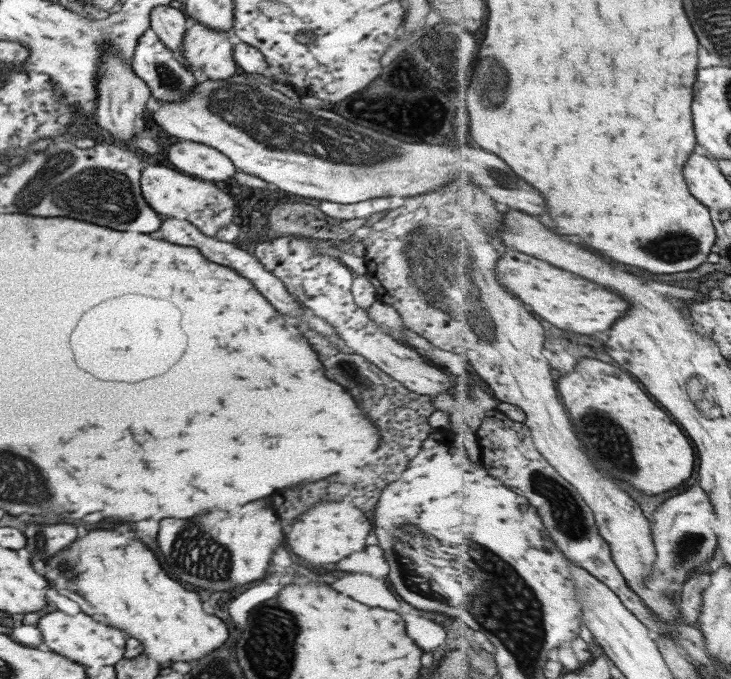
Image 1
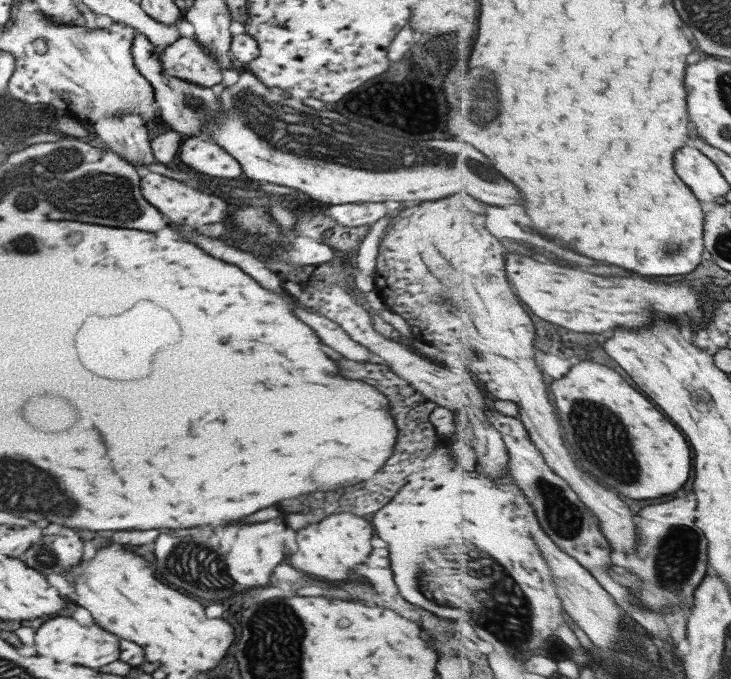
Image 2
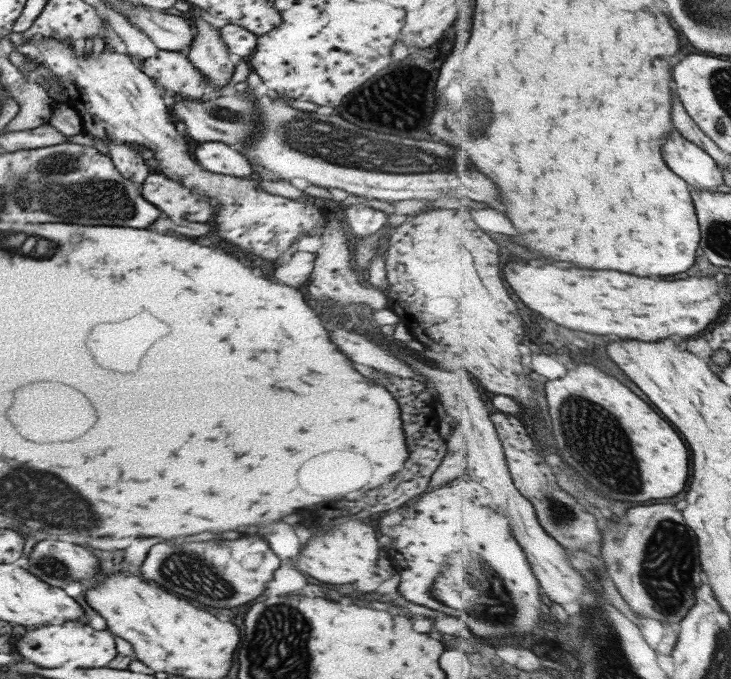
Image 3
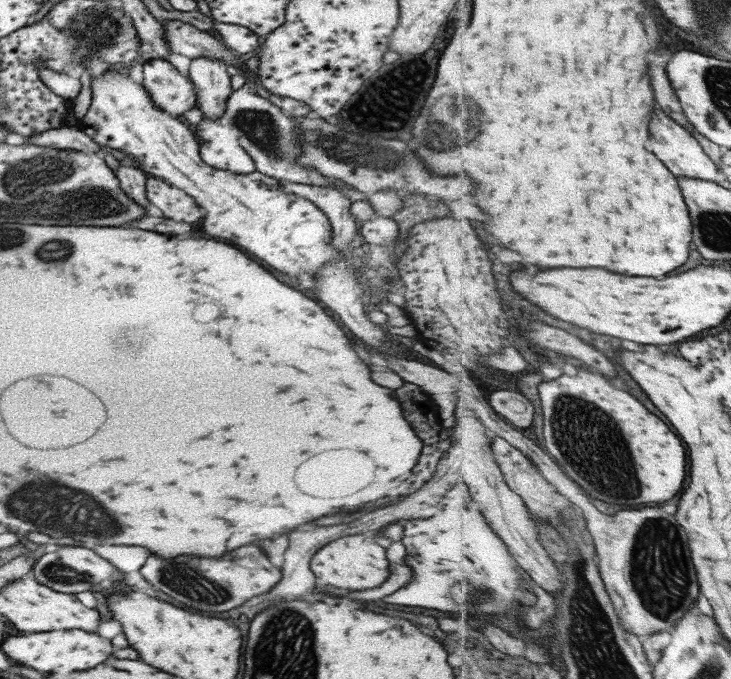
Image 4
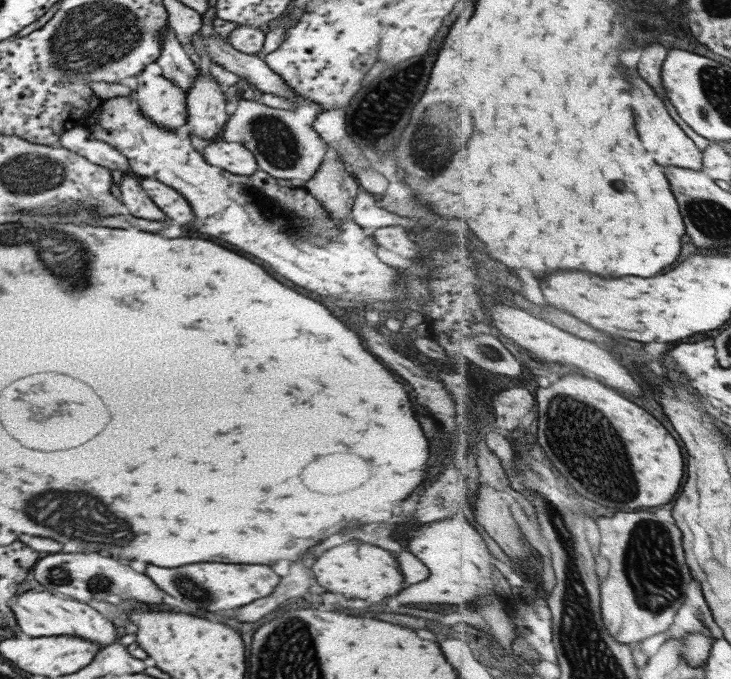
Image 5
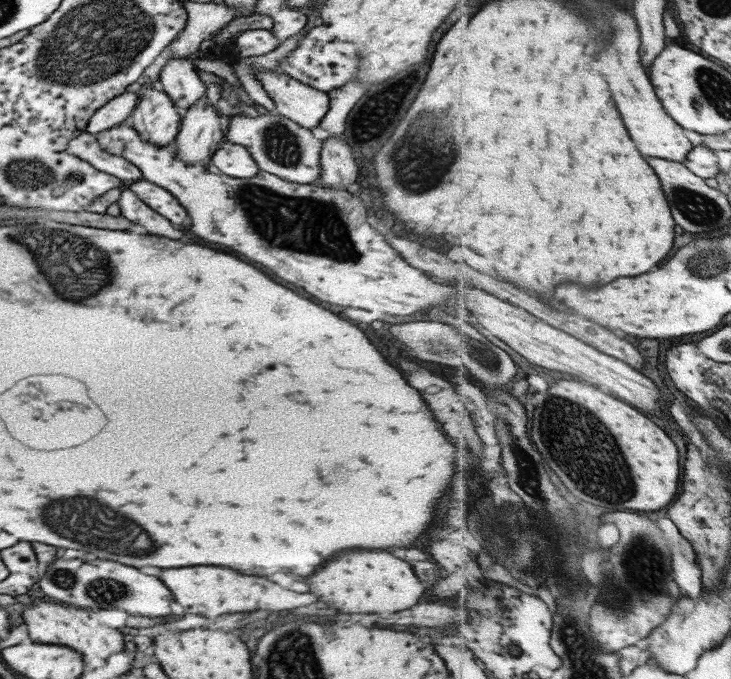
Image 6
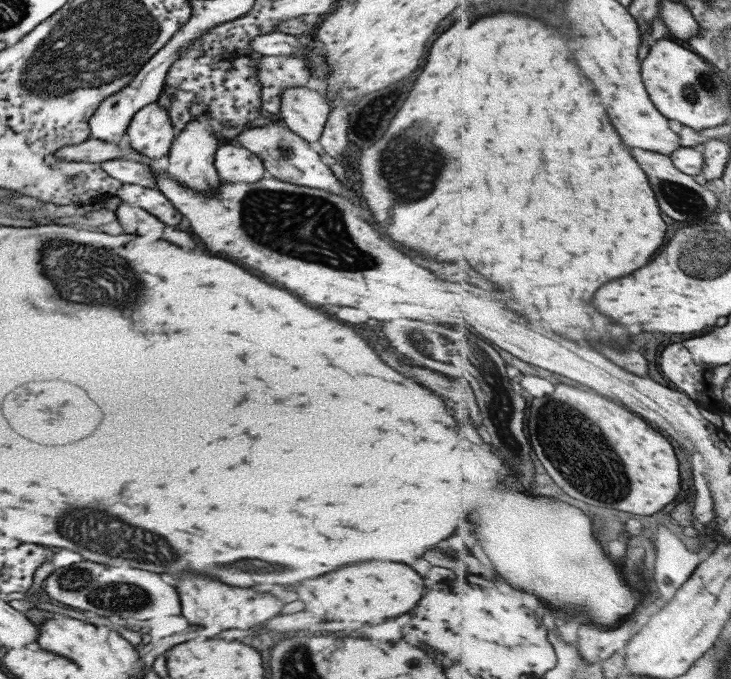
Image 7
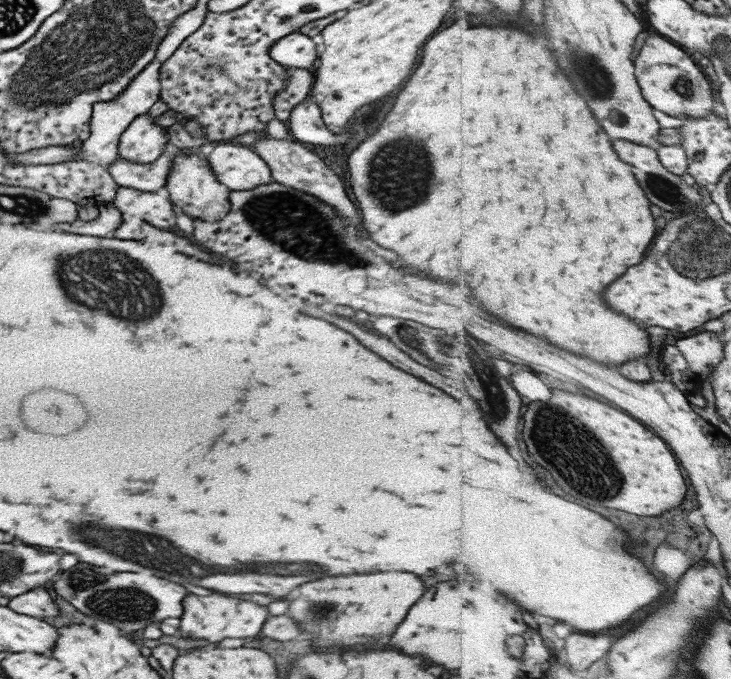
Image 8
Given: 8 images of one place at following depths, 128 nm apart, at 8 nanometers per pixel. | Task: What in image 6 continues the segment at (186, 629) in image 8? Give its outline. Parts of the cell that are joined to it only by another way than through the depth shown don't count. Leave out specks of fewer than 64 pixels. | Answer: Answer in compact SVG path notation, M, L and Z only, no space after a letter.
M198 566L198 568L170 568L160 574L160 580L172 590L174 598L182 604L186 614L202 614L202 616L222 616L234 612L254 612L254 610L290 610L298 606L308 606L318 600L312 593L296 594L290 590L282 590L282 586L274 584L264 576L244 576L242 572L234 572L232 568L214 568L214 566Z

